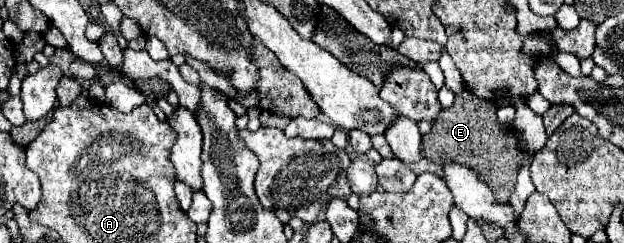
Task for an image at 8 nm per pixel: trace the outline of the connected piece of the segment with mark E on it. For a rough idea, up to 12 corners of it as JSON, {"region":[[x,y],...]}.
{"region":[[464,90],[422,152],[466,164],[508,204],[524,158],[488,100]]}

